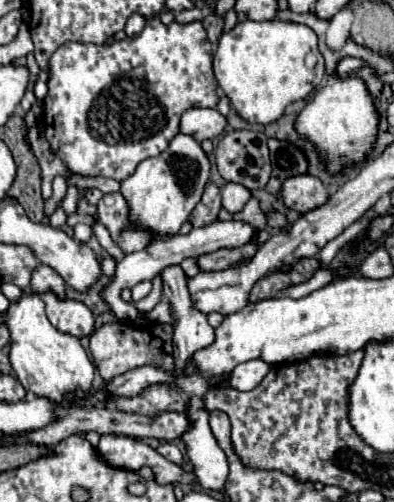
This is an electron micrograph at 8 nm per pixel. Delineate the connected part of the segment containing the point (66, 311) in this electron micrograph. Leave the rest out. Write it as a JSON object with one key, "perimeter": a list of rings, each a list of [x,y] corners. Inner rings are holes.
{"perimeter":[[[45,292],[39,296],[47,306],[49,322],[57,330],[69,332],[77,338],[89,336],[95,330],[95,316],[83,302],[71,298],[57,298],[53,292]]]}

